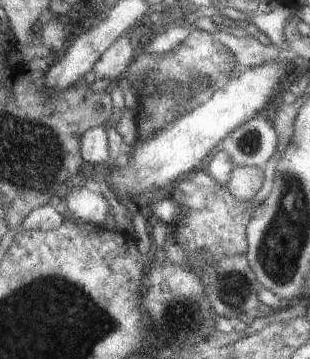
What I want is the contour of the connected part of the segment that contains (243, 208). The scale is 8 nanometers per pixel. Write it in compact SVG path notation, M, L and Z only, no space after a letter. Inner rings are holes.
M192 173L188 177L184 177L182 181L178 181L176 185L172 185L170 189L172 199L180 201L182 205L188 207L188 215L182 217L178 221L178 231L176 231L176 241L182 243L182 247L188 253L194 251L210 251L216 257L220 255L236 255L242 253L246 249L246 241L244 241L244 233L246 233L246 225L250 221L252 209L258 201L252 203L238 203L234 201L224 187L218 187L216 183L210 183L208 177L204 177L204 173Z

